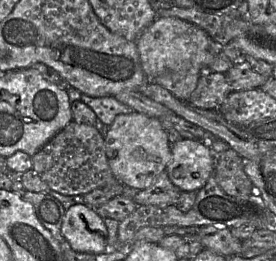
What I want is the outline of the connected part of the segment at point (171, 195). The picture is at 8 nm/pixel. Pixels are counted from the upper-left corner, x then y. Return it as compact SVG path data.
M166 172L161 173L151 186L132 193L137 205L175 205L182 191L176 187Z

